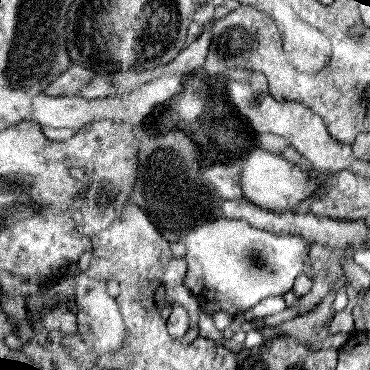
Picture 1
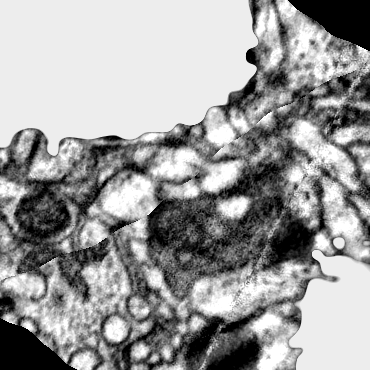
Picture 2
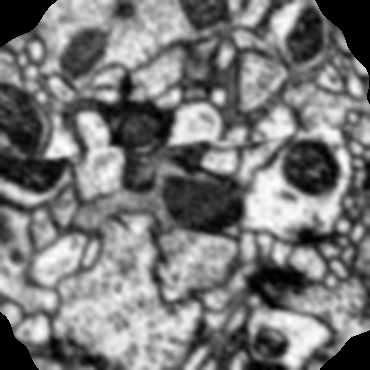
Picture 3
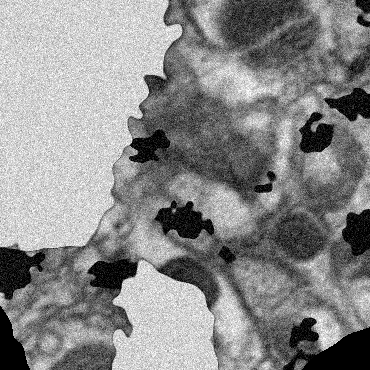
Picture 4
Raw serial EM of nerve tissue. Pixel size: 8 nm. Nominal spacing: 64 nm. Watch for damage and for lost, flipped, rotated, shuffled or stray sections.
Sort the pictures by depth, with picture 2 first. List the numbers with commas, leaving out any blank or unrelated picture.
2, 4, 3, 1

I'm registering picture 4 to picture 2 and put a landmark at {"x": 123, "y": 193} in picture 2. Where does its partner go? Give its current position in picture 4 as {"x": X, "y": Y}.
{"x": 220, "y": 211}

